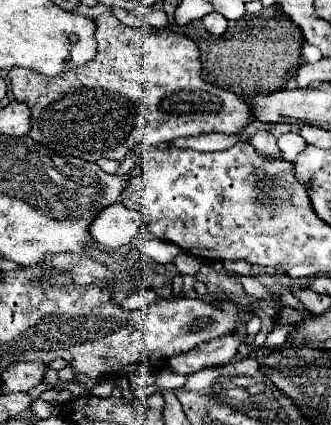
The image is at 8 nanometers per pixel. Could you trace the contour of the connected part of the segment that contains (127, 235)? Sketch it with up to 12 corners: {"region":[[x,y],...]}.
{"region":[[115,202],[89,224],[95,242],[107,248],[129,244],[143,230],[135,210]]}

